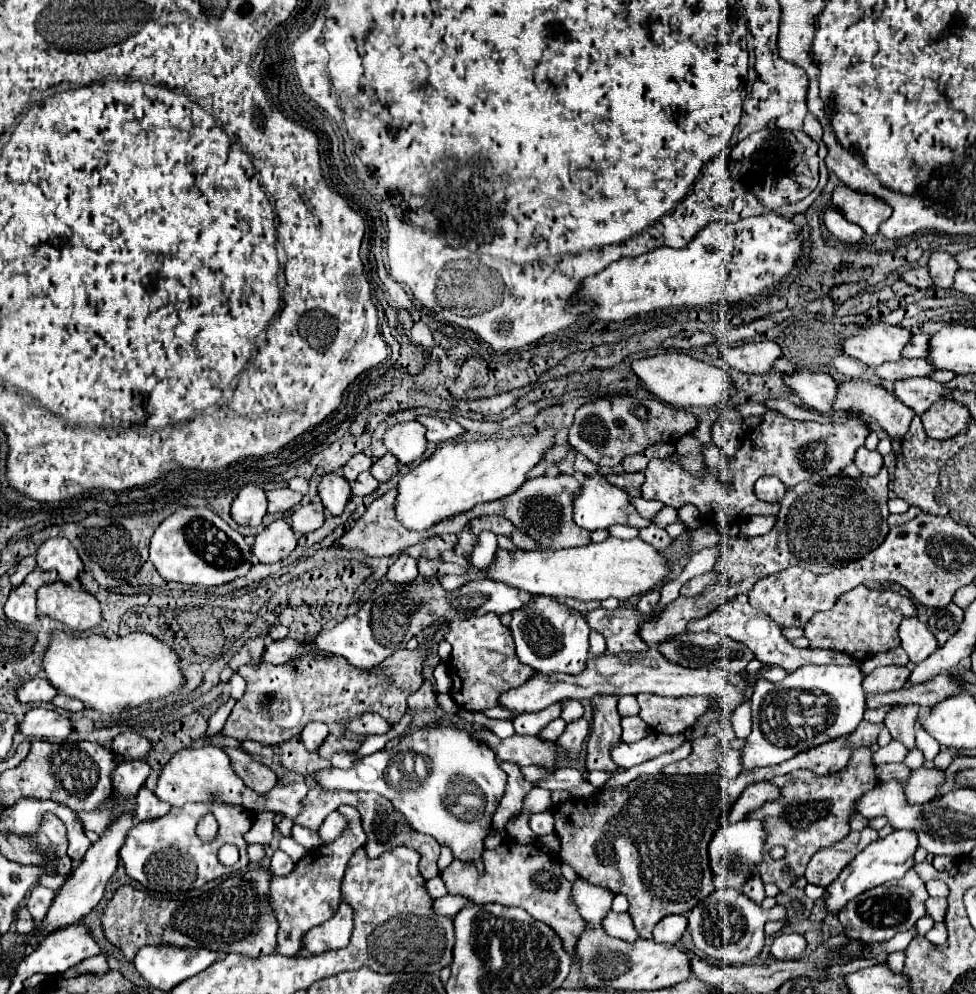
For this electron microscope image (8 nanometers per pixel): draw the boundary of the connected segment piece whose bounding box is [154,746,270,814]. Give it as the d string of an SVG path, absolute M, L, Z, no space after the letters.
M204 746L204 748L184 748L180 752L176 752L170 762L162 768L160 776L158 776L158 786L156 792L158 800L168 802L170 806L184 806L188 802L200 802L200 804L214 804L214 802L222 802L222 804L230 804L230 806L238 806L238 808L250 808L250 812L260 812L264 808L264 804L268 804L270 800L256 792L252 792L238 774L234 774L230 758L226 756L226 752L218 746Z

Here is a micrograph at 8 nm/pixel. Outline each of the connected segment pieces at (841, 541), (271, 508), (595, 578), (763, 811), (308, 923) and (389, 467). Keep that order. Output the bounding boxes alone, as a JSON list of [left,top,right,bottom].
[[638,468,890,646],[268,488,302,514],[440,538,670,600],[748,748,878,892],[270,808,366,956],[370,454,400,482]]

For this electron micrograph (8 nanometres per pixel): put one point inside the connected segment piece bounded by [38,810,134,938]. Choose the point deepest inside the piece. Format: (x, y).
(84, 890)

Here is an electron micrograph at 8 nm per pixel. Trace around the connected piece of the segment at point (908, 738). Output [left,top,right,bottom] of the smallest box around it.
[884,704,920,750]

